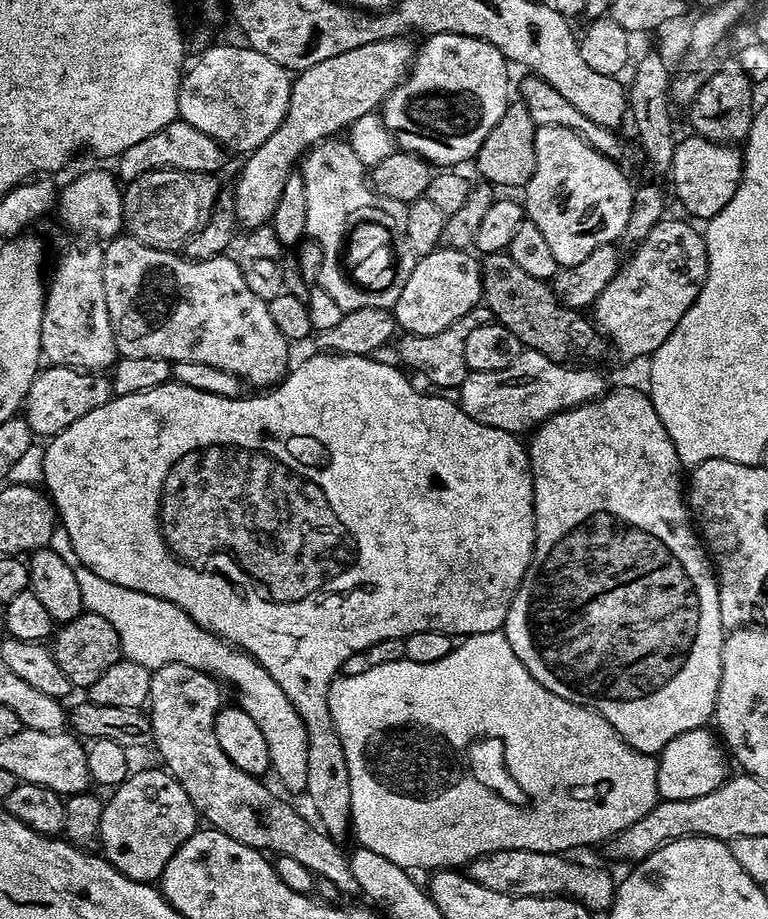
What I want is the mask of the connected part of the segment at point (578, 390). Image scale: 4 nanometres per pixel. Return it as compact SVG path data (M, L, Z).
M524 348L518 358L506 366L506 370L469 372L460 383L458 403L462 411L474 418L474 422L513 434L524 434L524 431L527 433L535 429L554 414L567 408L577 408L579 404L588 404L604 395L603 374L594 366L580 367L584 366L569 366L546 358L546 354L533 348Z

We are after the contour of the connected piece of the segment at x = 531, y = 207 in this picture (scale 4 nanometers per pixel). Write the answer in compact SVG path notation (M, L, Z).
M566 126L537 127L534 158L536 169L527 184L523 185L522 207L527 219L532 220L538 230L542 230L560 268L578 266L578 262L598 250L598 246L616 244L625 235L630 222L634 184L628 181L627 174L619 168L621 165L617 161L594 150L577 132Z

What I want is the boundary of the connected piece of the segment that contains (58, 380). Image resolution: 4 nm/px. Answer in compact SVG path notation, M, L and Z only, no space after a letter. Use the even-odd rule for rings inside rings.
M44 366L36 373L26 394L22 405L22 419L37 437L51 438L66 430L66 426L78 422L78 418L90 414L90 410L111 400L113 395L112 382L107 375L81 372L79 368Z

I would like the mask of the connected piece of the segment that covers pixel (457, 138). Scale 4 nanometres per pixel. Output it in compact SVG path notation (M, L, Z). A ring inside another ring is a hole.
M439 32L433 36L427 37L423 41L425 44L415 49L412 67L408 70L408 75L404 77L403 82L391 92L382 105L382 117L385 126L392 135L392 139L397 149L412 152L415 156L420 156L427 160L433 166L439 166L441 169L448 170L453 166L464 166L464 164L475 157L476 152L482 146L482 142L486 142L486 134L490 134L490 130L494 130L494 126L502 118L504 111L508 109L510 97L508 97L508 68L510 69L509 61L505 60L499 50L490 42L479 40L478 38L470 38L462 34L446 34Z

